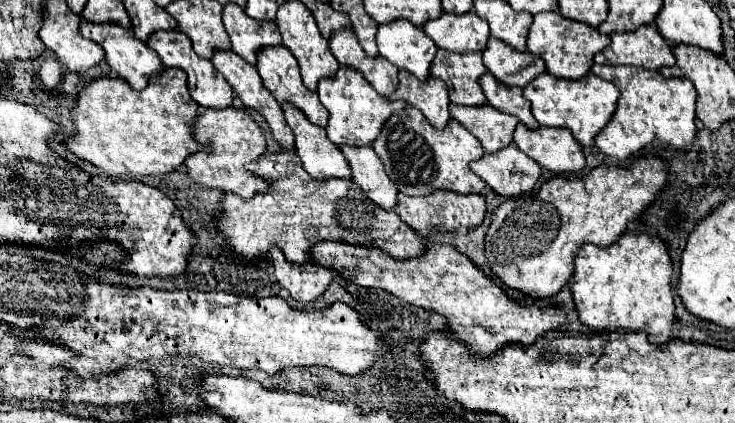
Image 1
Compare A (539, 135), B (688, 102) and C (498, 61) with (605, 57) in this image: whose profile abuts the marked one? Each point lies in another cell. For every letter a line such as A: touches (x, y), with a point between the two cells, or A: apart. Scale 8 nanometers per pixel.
A: apart
B: touches (626, 66)
C: apart

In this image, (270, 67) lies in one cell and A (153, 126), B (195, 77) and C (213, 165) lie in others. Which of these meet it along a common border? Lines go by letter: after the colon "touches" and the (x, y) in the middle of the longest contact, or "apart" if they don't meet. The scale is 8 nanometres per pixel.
A: apart
B: apart
C: apart

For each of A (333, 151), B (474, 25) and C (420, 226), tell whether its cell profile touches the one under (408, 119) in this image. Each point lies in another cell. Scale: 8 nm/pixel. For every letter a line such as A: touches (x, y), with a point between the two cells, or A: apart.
A: apart
B: apart
C: touches (439, 188)

